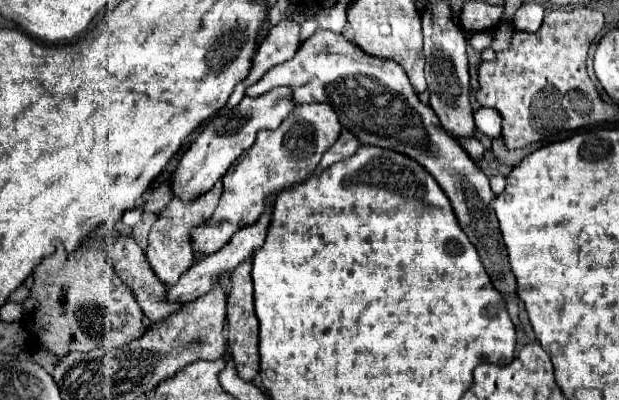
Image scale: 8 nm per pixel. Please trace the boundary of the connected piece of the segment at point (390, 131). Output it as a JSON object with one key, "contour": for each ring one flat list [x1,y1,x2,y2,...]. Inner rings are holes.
{"contour":[[316,30,300,44,294,58,268,70,254,86,246,90,248,96,260,96,276,86,292,86,298,104,324,102,334,108,342,128,354,132,360,144,372,144,388,150,402,152,422,164,440,188,446,192,462,230,476,246,478,256,492,278,494,288,506,298,518,298,518,284,508,264,506,244,500,236,498,220,490,202,496,198,490,190,488,176,474,164,466,150,448,136,434,110,422,104,400,64,366,56,356,44,348,42,342,34,330,30]]}

